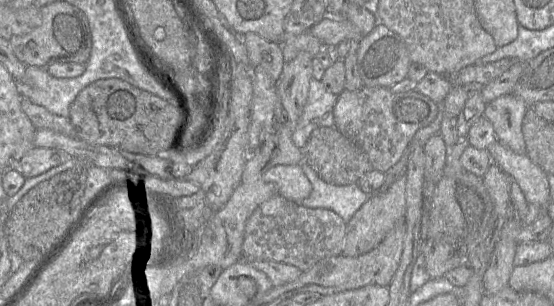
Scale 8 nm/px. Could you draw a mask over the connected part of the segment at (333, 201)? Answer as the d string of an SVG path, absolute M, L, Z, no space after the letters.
M304 157L299 165L312 186L310 195L302 201L302 205L306 207L330 209L347 224L369 198L369 195L363 192L357 183L350 185L326 183L304 161Z

